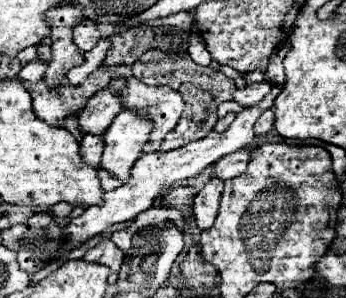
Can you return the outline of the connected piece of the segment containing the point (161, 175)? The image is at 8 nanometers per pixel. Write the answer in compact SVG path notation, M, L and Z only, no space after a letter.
M273 85L273 91L269 91L263 97L261 103L257 103L253 107L245 107L241 113L237 113L235 121L223 133L211 131L211 135L207 135L205 139L187 143L185 147L175 149L175 151L169 151L169 153L145 153L135 163L135 167L131 169L131 179L125 185L121 185L119 189L105 193L105 205L103 207L89 207L87 211L83 211L83 215L79 215L77 219L71 219L71 223L67 225L67 243L63 245L63 251L75 249L77 245L85 243L87 239L91 239L91 237L107 231L107 227L111 227L111 225L117 225L117 223L135 219L141 211L147 211L149 207L153 207L153 201L155 201L155 197L157 197L157 193L161 189L169 189L175 181L197 177L207 165L215 163L219 157L229 155L229 153L235 153L235 151L251 145L253 139L255 139L255 135L253 135L253 123L259 119L259 115L265 109L269 109L273 105L275 97L281 93L281 87L283 85Z

